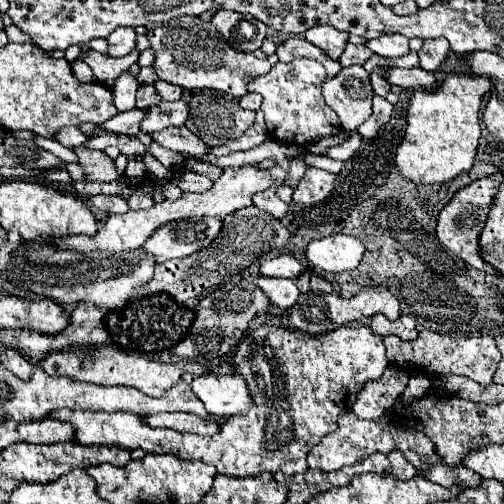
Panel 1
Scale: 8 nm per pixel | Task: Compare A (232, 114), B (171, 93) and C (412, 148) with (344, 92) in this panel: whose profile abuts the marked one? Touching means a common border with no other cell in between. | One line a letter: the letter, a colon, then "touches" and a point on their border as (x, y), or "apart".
A: apart
B: apart
C: apart

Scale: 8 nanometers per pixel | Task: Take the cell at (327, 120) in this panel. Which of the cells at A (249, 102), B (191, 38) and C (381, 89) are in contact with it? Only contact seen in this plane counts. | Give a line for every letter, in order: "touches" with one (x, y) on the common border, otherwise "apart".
A: touches (259, 95)
B: touches (256, 77)
C: apart

